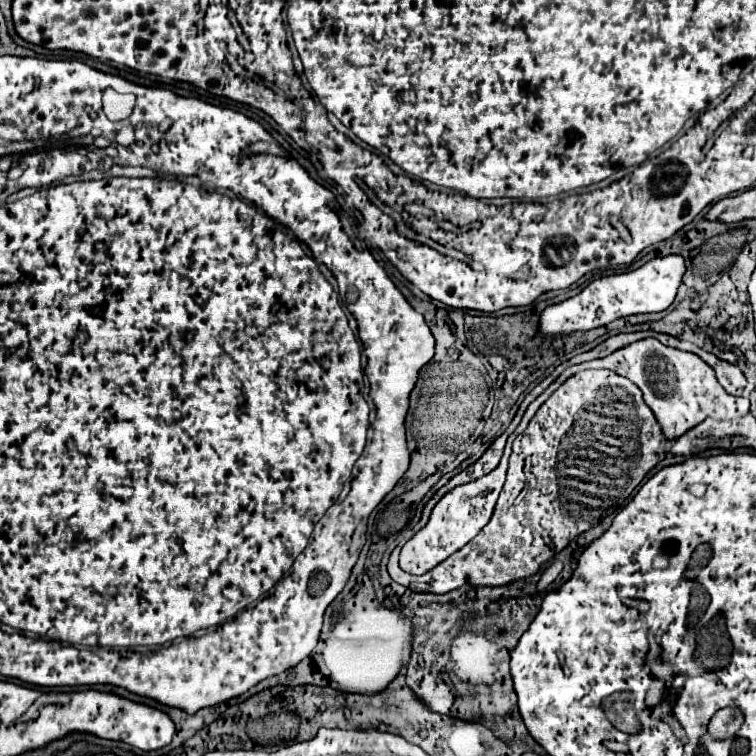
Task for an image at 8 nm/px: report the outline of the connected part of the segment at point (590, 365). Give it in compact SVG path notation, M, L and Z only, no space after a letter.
M654 337L634 341L626 347L610 353L608 357L572 365L546 391L554 391L566 377L578 373L580 369L594 369L594 367L610 369L610 371L630 379L632 383L636 383L642 389L646 405L654 411L654 415L660 421L662 431L666 433L668 439L680 437L682 433L686 433L686 429L692 429L706 417L726 421L726 419L736 419L736 417L742 417L748 413L748 399L726 393L726 389L718 383L714 369L706 361L702 361L698 355L694 355L690 351L680 351L680 349L668 347Z

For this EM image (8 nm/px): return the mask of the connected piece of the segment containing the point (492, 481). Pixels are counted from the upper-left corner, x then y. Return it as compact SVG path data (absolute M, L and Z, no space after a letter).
M508 455L502 457L500 465L490 471L486 477L480 477L472 483L458 485L452 491L448 491L432 509L428 523L418 531L404 547L400 553L400 567L406 573L412 575L422 575L430 571L434 565L442 563L446 557L450 557L454 551L464 547L472 537L490 521L492 509L496 505L496 499L500 495L500 489L506 479L506 469L508 469Z

